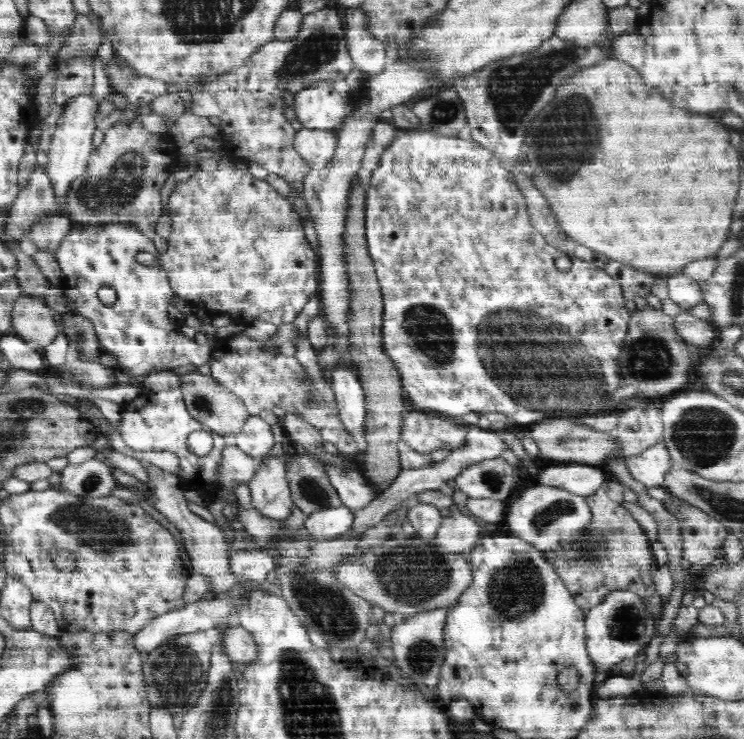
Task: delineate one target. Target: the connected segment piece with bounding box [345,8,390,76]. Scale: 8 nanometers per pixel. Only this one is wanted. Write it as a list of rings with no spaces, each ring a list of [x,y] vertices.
[[[357,9],[346,12],[345,40],[355,67],[370,76],[382,73],[388,63],[386,44],[375,40],[367,31],[367,16]]]

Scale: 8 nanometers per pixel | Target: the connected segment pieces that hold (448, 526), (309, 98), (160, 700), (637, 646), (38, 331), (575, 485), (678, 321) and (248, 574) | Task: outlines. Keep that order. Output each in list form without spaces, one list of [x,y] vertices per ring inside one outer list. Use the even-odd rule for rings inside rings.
[[[454,509],[448,517],[444,517],[437,536],[434,538],[435,543],[444,551],[467,557],[472,552],[472,548],[482,538],[482,527],[480,527],[470,516]]]
[[[321,81],[298,92],[292,110],[304,129],[333,130],[352,114],[352,103],[332,87],[332,81]]]
[[[190,632],[178,634],[168,638],[164,644],[148,652],[147,661],[142,662],[143,686],[146,689],[146,696],[154,708],[164,708],[173,715],[185,713],[193,707],[200,698],[208,680],[208,670],[210,670],[210,658],[212,658],[212,642],[205,632]]]
[[[630,591],[611,592],[598,606],[585,612],[588,655],[596,670],[606,670],[610,675],[612,669],[622,660],[635,658],[643,652],[657,631],[657,621],[651,614],[646,600]]]
[[[22,294],[15,300],[11,310],[11,333],[38,346],[48,346],[58,334],[54,316],[42,298]]]
[[[555,463],[538,474],[538,485],[562,488],[582,496],[595,494],[609,480],[604,468],[576,463]]]
[[[682,310],[673,319],[676,332],[685,343],[696,344],[696,346],[708,346],[712,342],[717,344],[718,331],[712,326],[710,320],[698,318],[688,310]]]
[[[260,548],[236,552],[231,551],[229,571],[237,581],[266,581],[266,575],[268,572],[272,572],[274,566],[276,566],[274,560],[274,556]]]

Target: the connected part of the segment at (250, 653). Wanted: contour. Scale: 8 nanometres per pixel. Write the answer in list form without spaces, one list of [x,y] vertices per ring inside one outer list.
[[[239,626],[226,629],[221,636],[224,654],[238,667],[247,666],[258,656],[258,647],[249,630]]]

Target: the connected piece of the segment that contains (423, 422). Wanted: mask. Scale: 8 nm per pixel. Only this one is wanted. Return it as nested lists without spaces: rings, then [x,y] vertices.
[[[410,410],[406,414],[401,436],[412,450],[420,454],[430,454],[440,446],[458,448],[466,442],[468,428],[442,420],[438,414]]]

